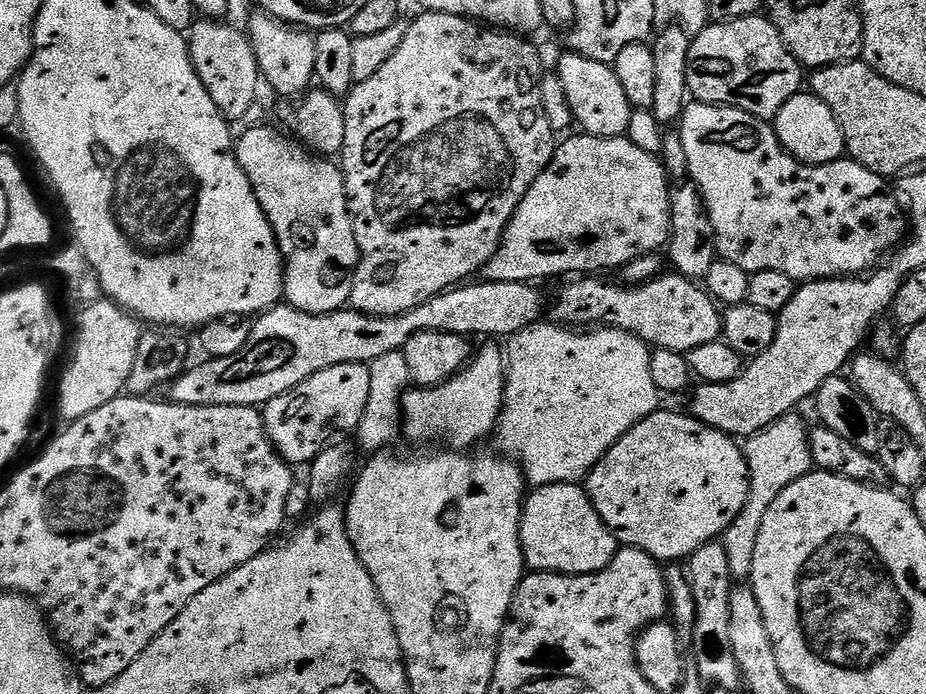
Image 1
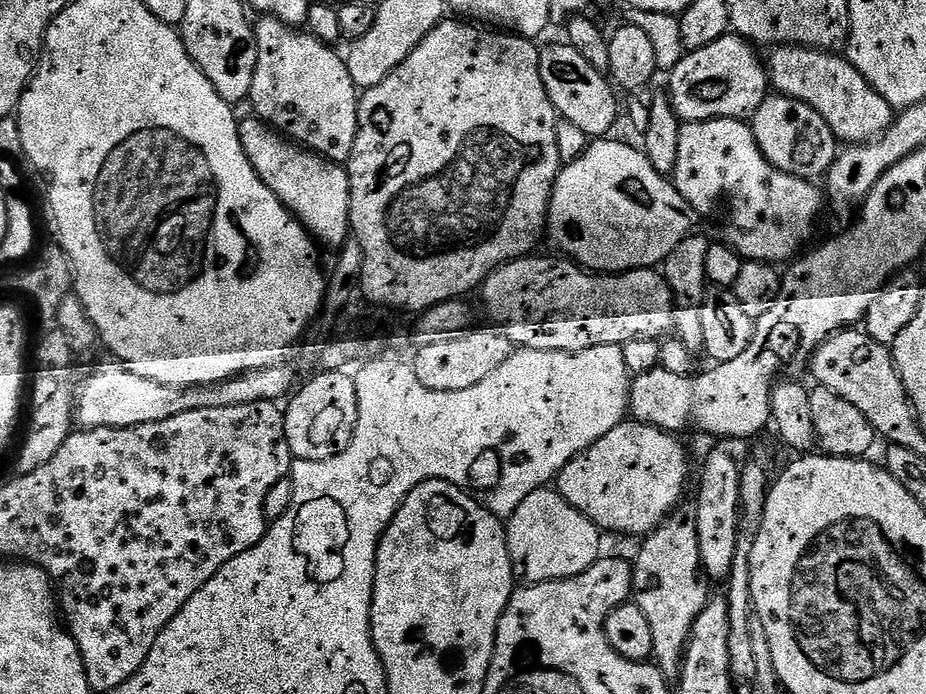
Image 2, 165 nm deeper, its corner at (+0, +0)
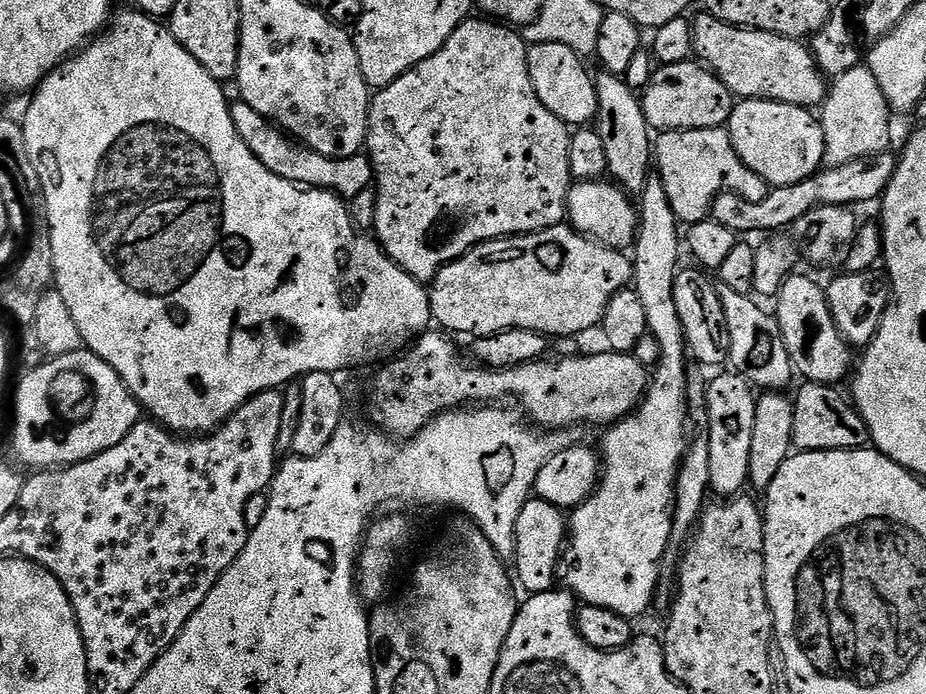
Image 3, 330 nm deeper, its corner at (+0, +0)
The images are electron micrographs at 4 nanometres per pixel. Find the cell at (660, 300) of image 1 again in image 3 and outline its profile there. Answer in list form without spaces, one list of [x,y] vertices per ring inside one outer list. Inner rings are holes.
[[[567,223],[555,224],[541,232],[488,240],[447,264],[431,281],[428,297],[433,321],[449,333],[465,332],[469,338],[489,337],[504,328],[534,330],[549,338],[579,337],[579,332],[588,332],[595,324],[597,327],[603,321],[610,298],[633,283],[632,260],[624,255],[623,251],[593,240]]]

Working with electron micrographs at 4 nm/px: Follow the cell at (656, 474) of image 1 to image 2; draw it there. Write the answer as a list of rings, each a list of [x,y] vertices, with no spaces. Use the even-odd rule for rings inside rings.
[[[631,418],[625,419],[624,423],[614,426],[614,430],[610,430],[610,434],[606,434],[606,438],[598,438],[598,442],[594,442],[594,446],[590,446],[587,452],[583,452],[581,456],[576,456],[560,471],[559,476],[554,481],[555,491],[560,492],[562,498],[566,498],[566,502],[570,502],[570,506],[574,506],[574,510],[586,514],[586,518],[590,518],[590,522],[594,522],[597,528],[605,533],[621,532],[624,536],[647,537],[678,507],[681,501],[683,501],[680,499],[683,498],[684,491],[688,488],[688,452],[676,440],[679,439],[671,432],[664,432],[662,429],[655,428],[649,424],[637,424]]]

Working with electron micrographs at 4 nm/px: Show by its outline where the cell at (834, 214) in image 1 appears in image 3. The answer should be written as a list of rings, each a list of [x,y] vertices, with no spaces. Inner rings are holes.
[[[727,127],[659,133],[654,140],[654,164],[666,186],[666,194],[670,197],[670,206],[674,210],[676,219],[684,226],[691,226],[705,219],[706,196],[704,200],[704,192],[708,192],[707,194],[737,192],[747,200],[764,200],[770,191],[770,185],[757,172],[750,170],[746,162],[742,162],[738,150],[734,148],[734,142],[730,138]]]

